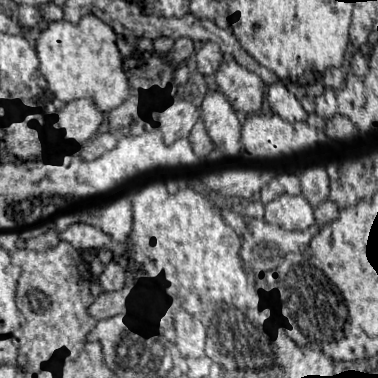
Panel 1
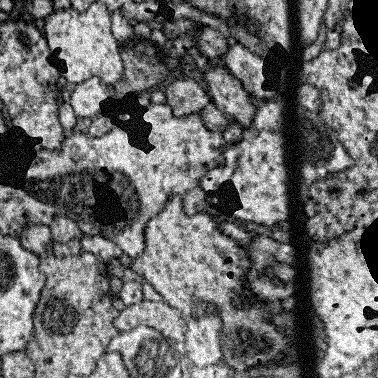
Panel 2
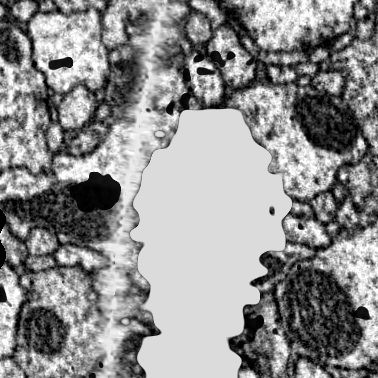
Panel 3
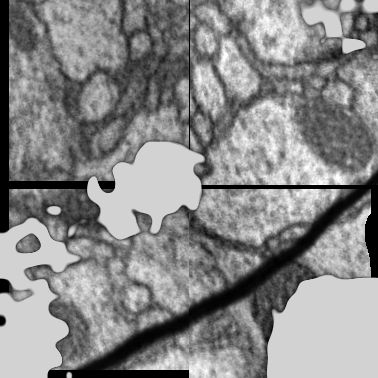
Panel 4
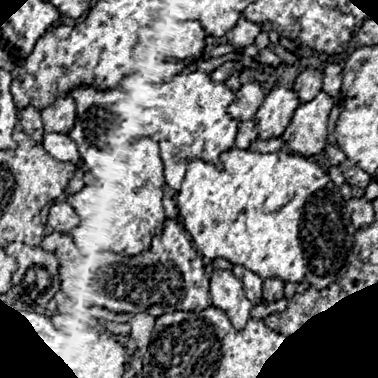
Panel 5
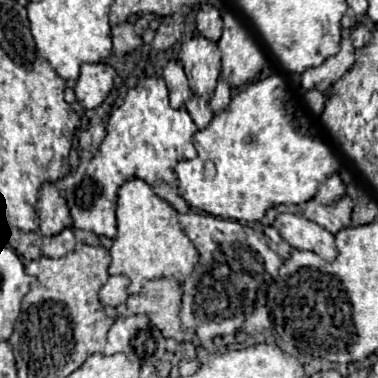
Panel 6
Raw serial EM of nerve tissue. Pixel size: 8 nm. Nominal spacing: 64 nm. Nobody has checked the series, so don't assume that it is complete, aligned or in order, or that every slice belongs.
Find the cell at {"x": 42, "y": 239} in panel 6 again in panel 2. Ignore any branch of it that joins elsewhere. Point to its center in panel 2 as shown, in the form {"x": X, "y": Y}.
{"x": 104, "y": 249}

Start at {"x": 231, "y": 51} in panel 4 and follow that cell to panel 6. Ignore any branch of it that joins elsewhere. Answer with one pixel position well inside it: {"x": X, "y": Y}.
{"x": 245, "y": 49}

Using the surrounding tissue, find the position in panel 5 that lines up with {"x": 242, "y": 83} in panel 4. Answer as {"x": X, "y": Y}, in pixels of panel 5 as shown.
{"x": 305, "y": 138}

